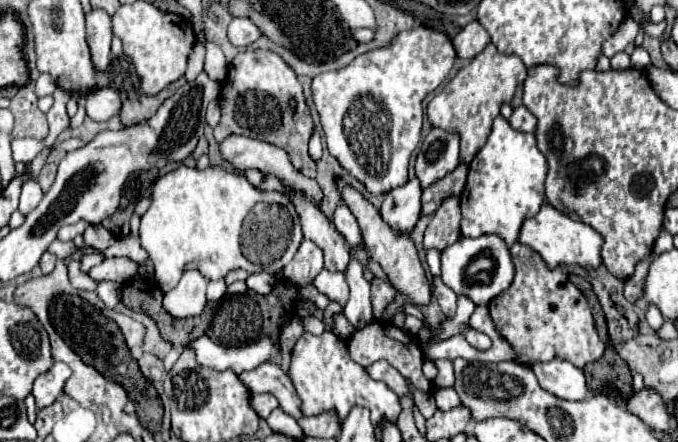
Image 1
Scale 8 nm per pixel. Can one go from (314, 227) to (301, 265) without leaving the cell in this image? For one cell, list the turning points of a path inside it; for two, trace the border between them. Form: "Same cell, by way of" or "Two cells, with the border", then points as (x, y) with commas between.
Two cells, with the border (303, 239), (312, 240), (314, 244), (317, 244), (324, 251), (324, 269)

